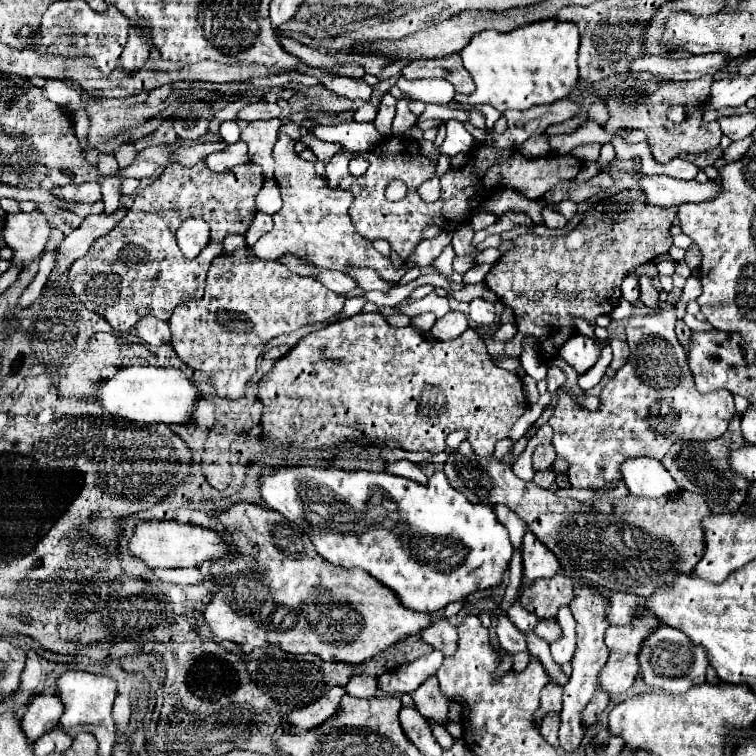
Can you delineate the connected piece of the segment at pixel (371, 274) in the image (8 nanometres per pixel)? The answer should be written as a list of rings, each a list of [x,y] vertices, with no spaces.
[[[347,268],[345,270],[347,276],[351,276],[357,282],[357,288],[369,292],[369,290],[389,290],[389,282],[385,282],[383,278],[379,278],[379,274],[371,268]]]

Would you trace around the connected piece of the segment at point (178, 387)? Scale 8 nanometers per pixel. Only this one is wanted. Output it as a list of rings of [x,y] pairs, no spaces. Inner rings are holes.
[[[129,366],[119,368],[115,376],[101,380],[95,390],[97,402],[111,412],[137,424],[187,424],[191,422],[191,408],[197,402],[197,390],[175,368],[157,368],[157,366]]]

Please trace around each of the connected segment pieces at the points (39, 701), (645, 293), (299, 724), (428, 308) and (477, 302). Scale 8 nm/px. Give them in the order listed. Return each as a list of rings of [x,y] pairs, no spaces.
[[[55,694],[35,696],[27,704],[27,710],[21,718],[21,728],[27,736],[27,740],[33,744],[43,734],[47,734],[51,728],[55,728],[59,724],[61,714],[63,714],[63,706]]]
[[[639,276],[639,290],[641,290],[641,300],[643,304],[651,306],[651,308],[657,308],[657,302],[659,302],[659,292],[655,290],[653,282],[649,276]]]
[[[337,686],[337,688],[331,688],[317,702],[307,704],[303,708],[293,708],[291,712],[285,714],[285,720],[289,722],[289,730],[301,732],[301,730],[309,730],[309,728],[323,724],[329,716],[333,716],[337,712],[337,706],[339,706],[339,700],[343,694],[345,694],[345,688]]]
[[[429,294],[421,300],[417,300],[415,304],[405,304],[405,306],[379,306],[379,312],[387,318],[387,316],[393,316],[393,314],[407,314],[407,316],[417,316],[417,314],[423,314],[423,312],[433,312],[437,318],[445,316],[449,312],[449,302],[447,298],[441,298],[437,294]]]
[[[475,298],[469,304],[471,312],[469,318],[477,324],[477,326],[491,326],[495,320],[495,306],[483,298]]]

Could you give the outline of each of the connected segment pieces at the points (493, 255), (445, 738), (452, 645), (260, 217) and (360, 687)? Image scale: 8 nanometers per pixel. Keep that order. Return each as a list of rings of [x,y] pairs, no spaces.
[[[485,248],[475,256],[477,264],[493,264],[499,258],[499,250],[497,248]]]
[[[431,726],[431,732],[435,734],[435,738],[437,738],[437,742],[441,744],[441,748],[445,750],[445,748],[449,748],[455,740],[451,738],[451,734],[443,728],[443,726]]]
[[[435,618],[419,638],[431,644],[435,650],[441,650],[445,656],[451,656],[457,648],[457,628],[451,626],[445,618]]]
[[[259,212],[259,214],[253,218],[253,222],[251,222],[251,226],[249,226],[247,236],[249,236],[249,238],[259,238],[261,234],[269,232],[269,230],[271,230],[271,226],[273,226],[271,216],[269,216],[269,214],[261,214],[261,212]]]
[[[353,676],[345,688],[347,688],[347,694],[355,696],[355,698],[379,696],[377,680],[373,676]]]

